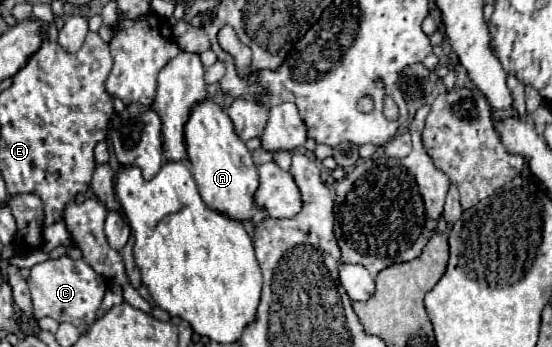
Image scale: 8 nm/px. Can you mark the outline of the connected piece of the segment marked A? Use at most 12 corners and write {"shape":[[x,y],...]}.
{"shape":[[205,99],[185,125],[207,207],[251,221],[259,173],[231,119]]}

